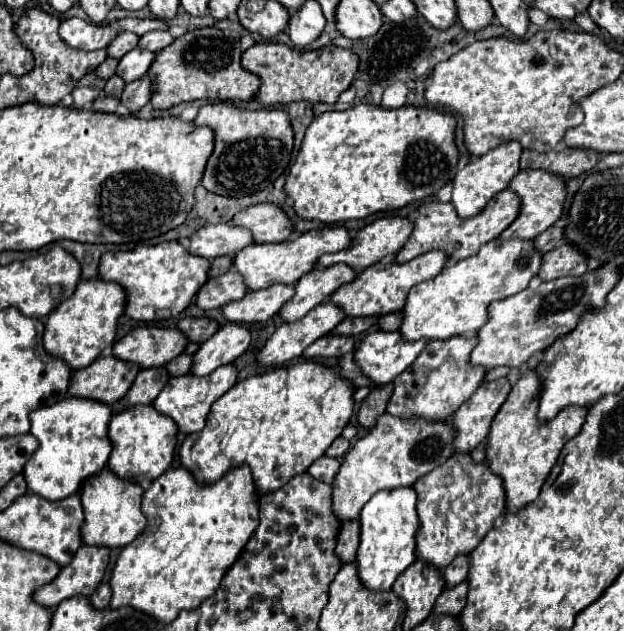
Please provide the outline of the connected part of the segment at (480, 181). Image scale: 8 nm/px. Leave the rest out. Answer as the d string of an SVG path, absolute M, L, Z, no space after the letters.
M516 141L504 143L492 151L488 151L486 155L474 159L472 163L468 163L464 169L460 169L454 177L454 191L452 191L452 205L456 209L456 213L460 217L474 217L478 215L486 203L500 191L504 191L512 177L520 171L520 155L522 155L522 145Z

